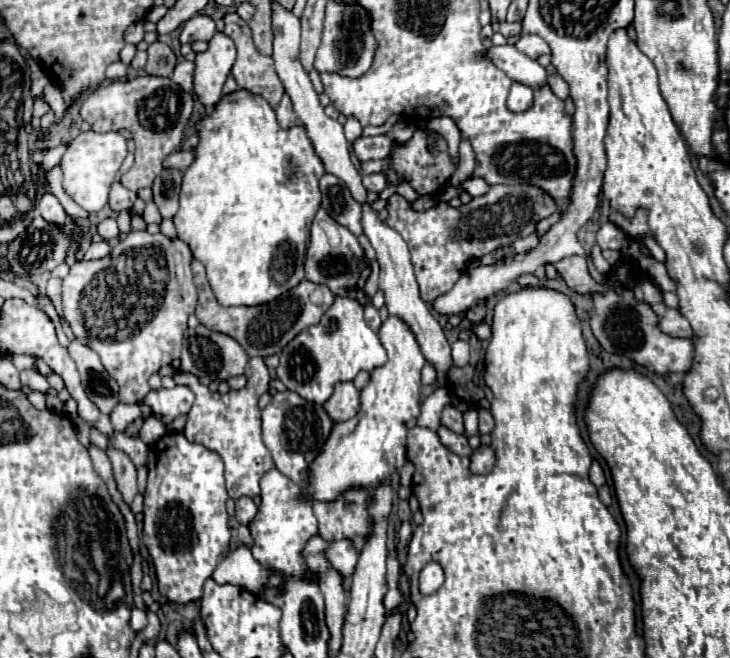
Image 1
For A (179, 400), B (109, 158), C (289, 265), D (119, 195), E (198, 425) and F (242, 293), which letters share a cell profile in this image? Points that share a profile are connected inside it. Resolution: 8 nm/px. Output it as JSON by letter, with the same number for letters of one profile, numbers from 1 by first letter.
{"A":1,"B":2,"C":3,"D":4,"E":5,"F":3}

